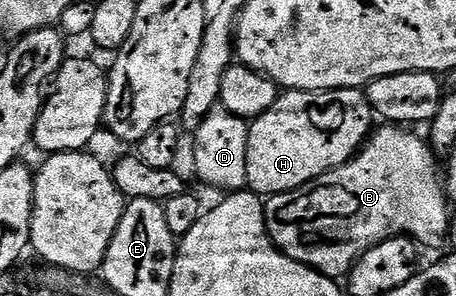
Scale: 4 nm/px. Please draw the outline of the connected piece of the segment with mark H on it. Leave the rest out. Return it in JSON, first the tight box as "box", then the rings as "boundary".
{"box":[248,87,374,197],"boundary":[[[341,87],[338,91],[286,90],[278,94],[271,110],[249,123],[248,190],[268,197],[299,189],[353,158],[365,146],[374,127],[373,108],[364,90],[356,87]]]}

